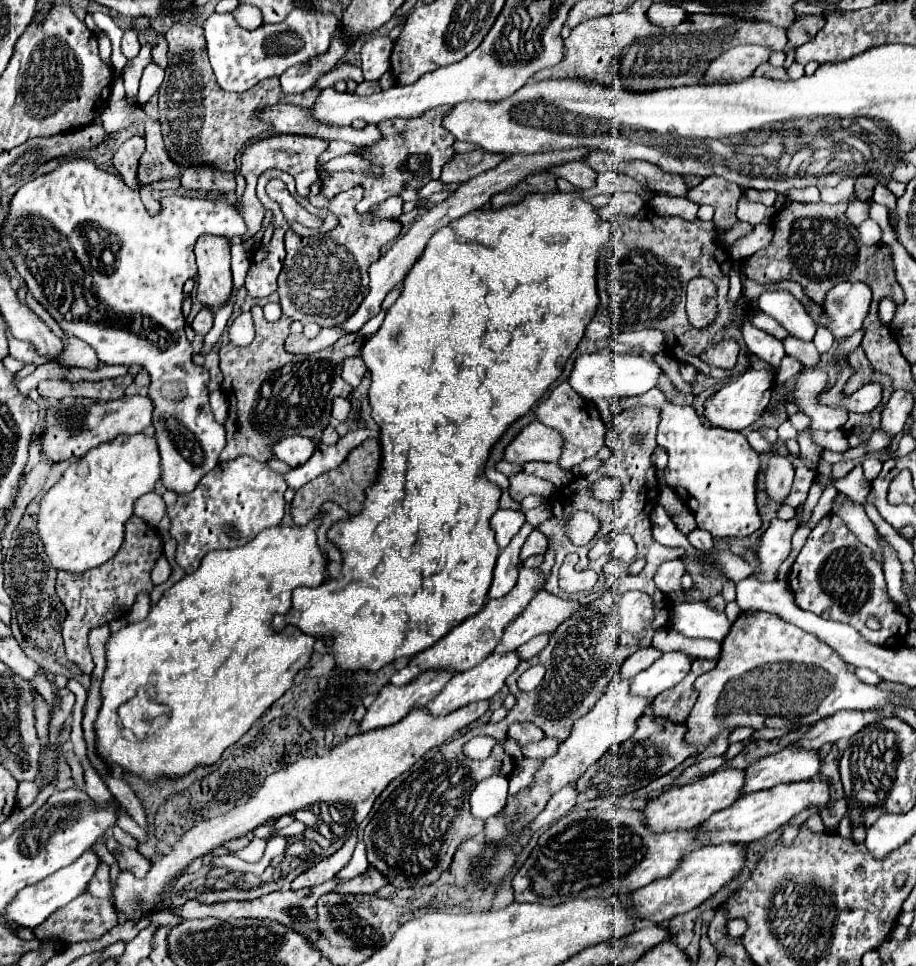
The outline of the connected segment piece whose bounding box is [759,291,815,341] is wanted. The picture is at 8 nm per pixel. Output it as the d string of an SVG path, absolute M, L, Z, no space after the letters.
M765 291L759 297L759 307L763 313L777 319L789 335L801 341L813 341L815 323L805 311L805 307L787 291Z

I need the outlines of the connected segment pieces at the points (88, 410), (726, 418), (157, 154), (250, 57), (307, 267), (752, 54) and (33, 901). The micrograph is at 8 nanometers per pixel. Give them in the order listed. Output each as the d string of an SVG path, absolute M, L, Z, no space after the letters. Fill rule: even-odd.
M141 395L121 397L115 401L97 403L91 407L81 407L79 411L77 411L77 407L65 409L63 405L49 407L47 417L45 417L47 423L41 433L43 455L49 461L65 461L69 457L83 457L87 451L91 451L99 443L111 441L119 433L125 433L125 435L141 433L143 429L147 429L151 425L153 409L155 407L153 407L151 397L141 397Z
M749 369L743 375L739 375L733 383L729 383L721 391L717 391L711 399L707 399L705 417L715 427L723 427L723 429L731 429L731 431L743 431L749 425L753 425L765 413L765 409L771 401L771 391L773 391L773 375L767 371Z
M147 119L147 123L145 123L145 141L147 141L147 147L145 147L145 153L141 155L139 173L137 173L141 185L179 177L181 171L171 161L165 145L163 145L159 121Z
M293 9L281 23L263 23L261 27L249 31L239 27L233 17L213 13L203 21L203 31L207 39L209 61L215 71L217 83L225 91L247 91L259 81L281 75L287 67L295 63L309 61L311 57L323 53L329 47L333 31L337 27L337 15L333 11L317 9Z
M357 185L349 189L349 191L341 191L337 193L333 199L323 199L323 195L309 195L311 204L317 208L326 208L337 215L339 223L333 231L329 233L317 233L311 237L299 237L295 235L291 229L285 233L285 265L283 271L279 275L279 287L277 293L281 297L281 309L287 317L305 323L317 323L321 327L333 327L333 325L341 325L345 323L345 319L349 319L357 307L361 305L361 301L365 299L367 293L367 269L371 263L375 263L381 257L381 249L385 245L389 245L393 239L397 239L397 235L401 233L401 223L399 221L371 221L371 215L357 215L355 205L363 198L364 190L362 186Z
M739 45L725 53L721 53L715 61L711 61L701 83L719 83L719 81L741 81L743 77L753 75L753 71L769 61L771 49L763 45Z
M89 851L89 853L83 853L73 865L61 869L59 873L53 873L51 877L47 877L45 881L33 885L33 887L25 887L17 897L15 901L7 907L5 911L5 921L13 921L17 925L23 925L23 927L29 927L29 929L35 929L37 925L41 925L51 913L55 913L57 909L65 907L69 901L73 901L75 897L79 897L81 893L87 891L87 885L89 881L95 877L95 871L99 867L101 859L95 851Z

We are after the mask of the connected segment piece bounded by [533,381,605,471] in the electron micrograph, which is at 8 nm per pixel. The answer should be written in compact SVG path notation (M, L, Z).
M567 381L559 383L559 385L549 393L549 397L547 397L545 401L541 401L541 403L533 409L533 413L535 413L535 419L537 419L539 423L543 423L543 425L547 425L547 427L553 427L555 431L559 431L559 435L561 435L561 439L563 439L563 453L561 453L561 457L559 457L559 461L557 461L557 465L559 465L561 469L567 469L567 471L569 471L573 465L577 465L577 463L581 463L585 459L594 457L597 455L599 449L603 447L603 443L605 443L605 437L603 437L603 435L605 435L605 423L603 423L597 407L595 407L595 403L579 397L579 395L569 387Z

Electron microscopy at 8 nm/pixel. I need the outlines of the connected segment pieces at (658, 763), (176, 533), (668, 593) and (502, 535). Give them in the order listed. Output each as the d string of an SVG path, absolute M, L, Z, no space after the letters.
M651 707L643 717L637 721L637 731L633 737L623 741L621 745L615 745L605 753L597 765L591 765L585 775L581 775L575 783L577 791L585 795L587 799L599 799L599 797L609 797L609 795L625 795L633 793L657 777L669 773L677 765L681 765L689 755L695 755L695 749L683 743L685 735L685 725L675 725L667 719L659 719L653 715Z
M247 455L219 463L201 479L195 491L179 495L177 503L167 507L171 517L169 533L177 539L177 565L185 573L193 573L209 551L245 545L259 531L279 525L285 515L285 489L287 485L279 473Z
M681 559L667 561L655 573L655 585L665 593L665 597L675 605L685 601L685 589L681 587L681 577L685 575L685 565Z
M499 509L493 517L491 517L491 529L495 531L495 541L499 547L505 547L511 537L521 529L521 525L525 523L525 515L519 511L503 511Z

